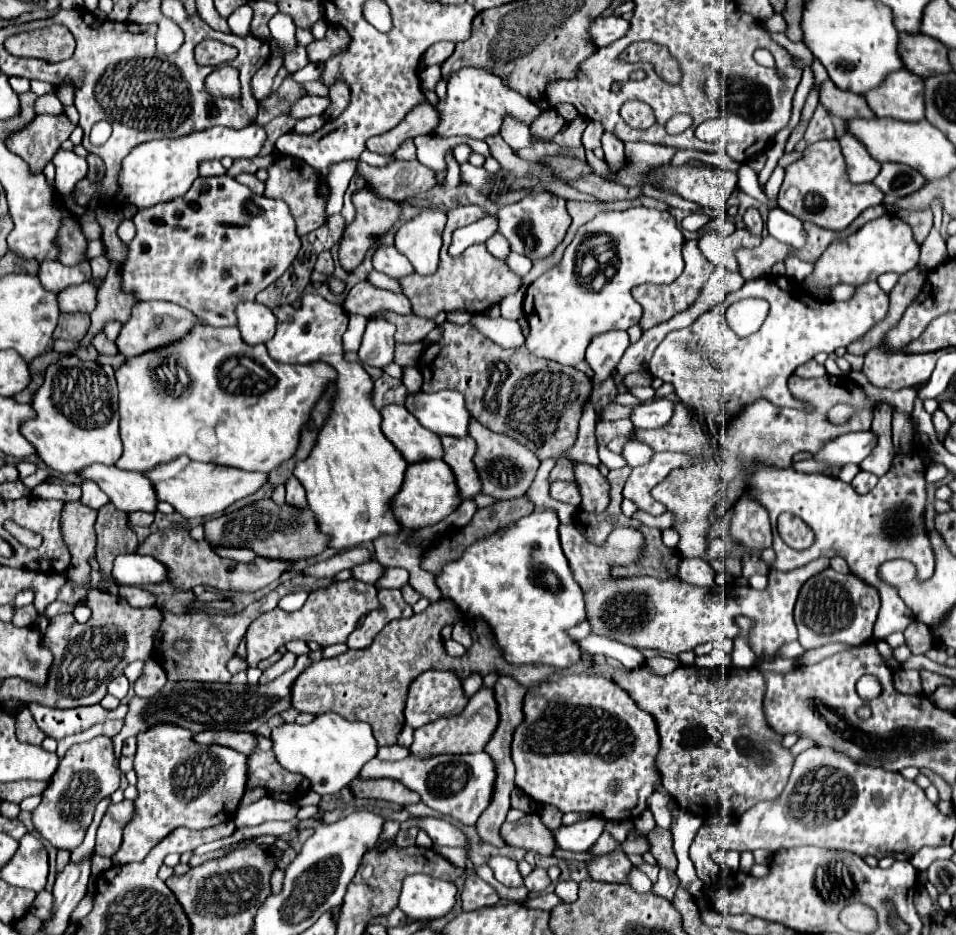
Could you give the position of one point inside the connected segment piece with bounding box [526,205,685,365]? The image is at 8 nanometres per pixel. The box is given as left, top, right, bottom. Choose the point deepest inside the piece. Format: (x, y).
(565, 315)

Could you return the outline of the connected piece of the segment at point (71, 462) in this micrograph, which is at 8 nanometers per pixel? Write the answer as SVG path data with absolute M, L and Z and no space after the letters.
M65 355L45 369L43 385L35 391L33 419L21 423L21 435L35 447L37 457L53 471L79 473L87 463L115 465L123 443L119 437L119 401L115 379L95 361Z

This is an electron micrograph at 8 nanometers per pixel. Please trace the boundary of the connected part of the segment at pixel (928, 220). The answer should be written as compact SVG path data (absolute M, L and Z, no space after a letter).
M899 209L897 215L911 225L913 233L915 233L915 239L917 243L923 243L925 237L929 235L931 231L931 225L933 225L933 213L931 211L907 211L907 209Z

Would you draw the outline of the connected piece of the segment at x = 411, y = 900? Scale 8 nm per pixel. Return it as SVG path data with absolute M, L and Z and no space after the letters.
M411 875L403 881L397 907L411 919L441 919L455 905L457 887L429 875Z

